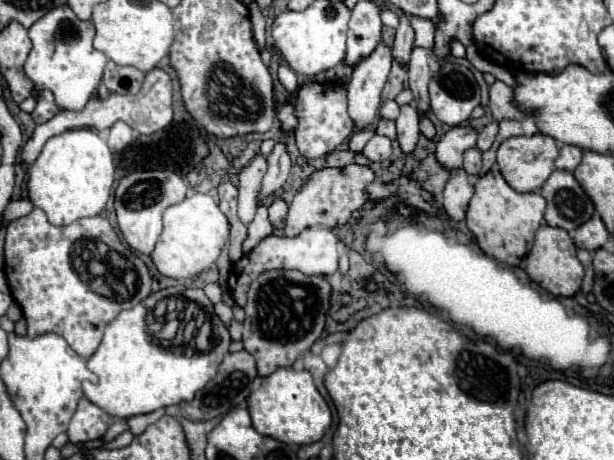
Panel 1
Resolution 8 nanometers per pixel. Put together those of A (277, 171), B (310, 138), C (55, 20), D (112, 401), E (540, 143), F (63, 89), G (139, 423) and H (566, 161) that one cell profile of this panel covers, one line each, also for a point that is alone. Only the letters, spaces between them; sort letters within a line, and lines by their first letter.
A
B
C F
D
E
G
H

